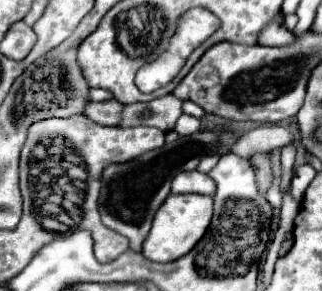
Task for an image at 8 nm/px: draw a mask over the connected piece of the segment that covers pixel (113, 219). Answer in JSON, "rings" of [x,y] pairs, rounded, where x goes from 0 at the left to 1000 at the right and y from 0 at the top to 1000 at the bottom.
{"rings":[[[668,443],[643,457],[624,450],[624,457],[581,464],[581,471],[556,471],[543,491],[525,491],[525,505],[463,519],[401,560],[339,567],[320,588],[320,649],[307,677],[307,732],[314,732],[320,766],[345,780],[351,794],[388,808],[407,835],[407,856],[419,869],[438,869],[438,842],[463,808],[469,759],[531,656],[537,608],[562,588],[606,581],[630,533],[717,526],[717,505],[730,498],[730,485],[736,485],[736,464],[711,443]]]}

